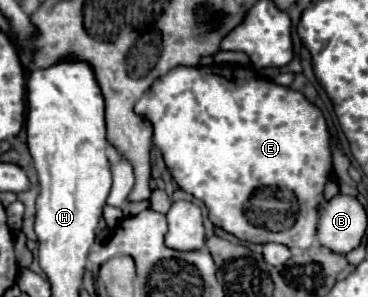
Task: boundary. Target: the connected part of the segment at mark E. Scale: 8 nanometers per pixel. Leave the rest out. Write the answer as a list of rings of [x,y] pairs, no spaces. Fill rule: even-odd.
[[[182,66],[158,78],[152,92],[146,92],[136,104],[136,112],[144,114],[154,124],[152,142],[162,150],[164,162],[178,188],[206,204],[208,218],[214,226],[234,234],[238,240],[260,244],[280,242],[288,248],[308,248],[316,240],[316,210],[322,202],[322,190],[332,170],[332,152],[322,112],[300,92],[258,78],[252,66]],[[266,216],[288,218],[288,224],[282,220],[266,220]]]

